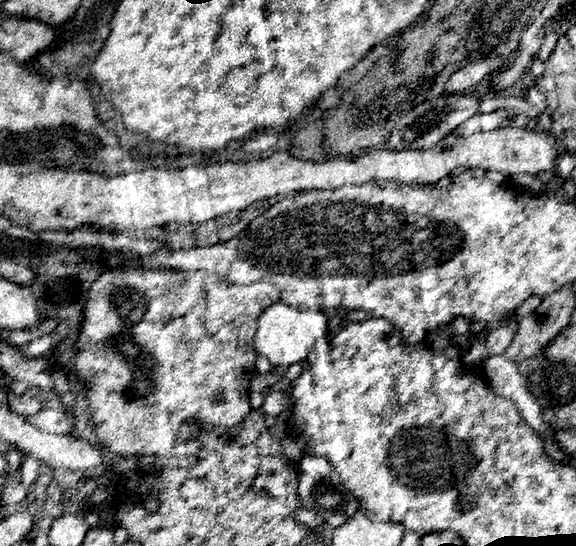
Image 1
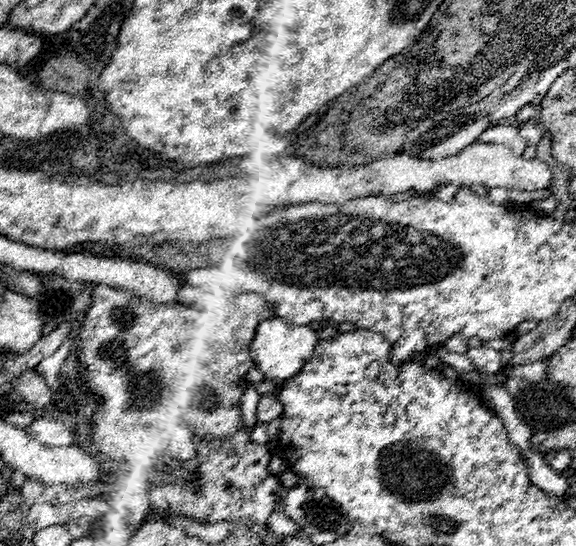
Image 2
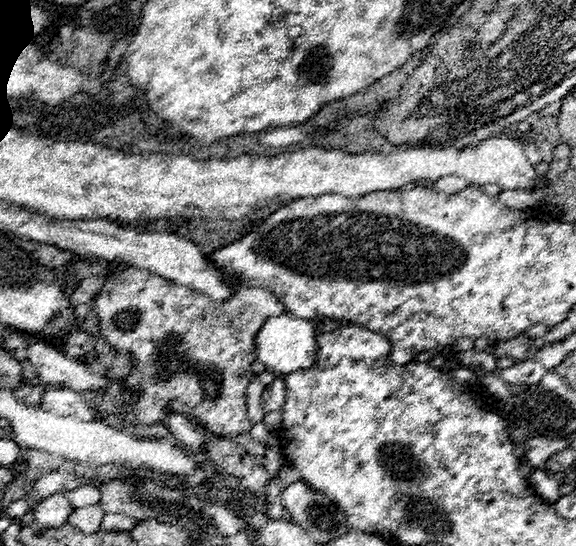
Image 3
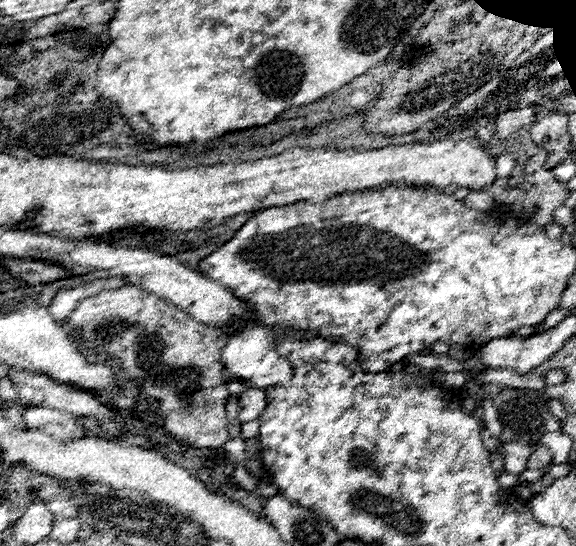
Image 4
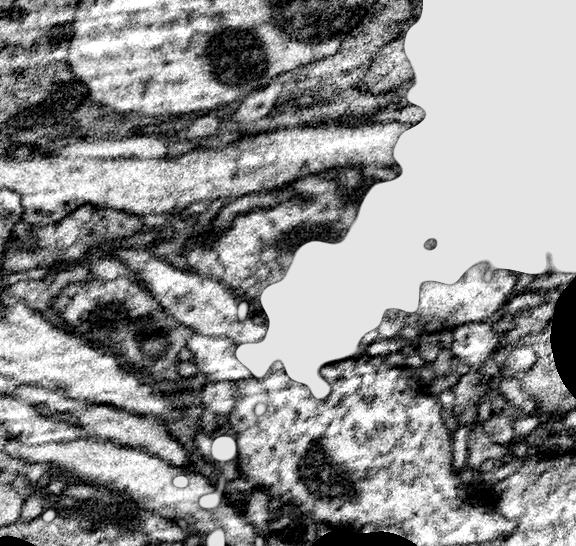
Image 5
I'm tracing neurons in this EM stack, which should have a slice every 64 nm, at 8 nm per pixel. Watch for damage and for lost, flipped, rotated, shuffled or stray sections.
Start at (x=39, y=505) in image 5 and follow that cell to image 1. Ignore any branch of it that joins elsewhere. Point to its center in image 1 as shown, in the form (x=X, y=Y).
(x=98, y=545)

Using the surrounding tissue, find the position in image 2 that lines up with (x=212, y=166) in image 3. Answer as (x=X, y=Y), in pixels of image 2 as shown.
(x=195, y=189)

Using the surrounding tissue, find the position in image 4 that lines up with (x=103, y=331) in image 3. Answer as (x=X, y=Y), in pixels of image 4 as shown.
(x=77, y=346)

